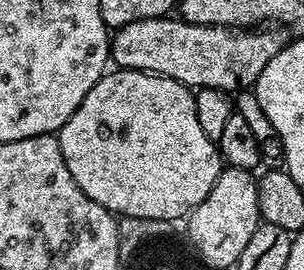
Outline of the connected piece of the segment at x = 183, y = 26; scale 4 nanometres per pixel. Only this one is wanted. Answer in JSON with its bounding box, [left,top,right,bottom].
[109,16,287,91]

